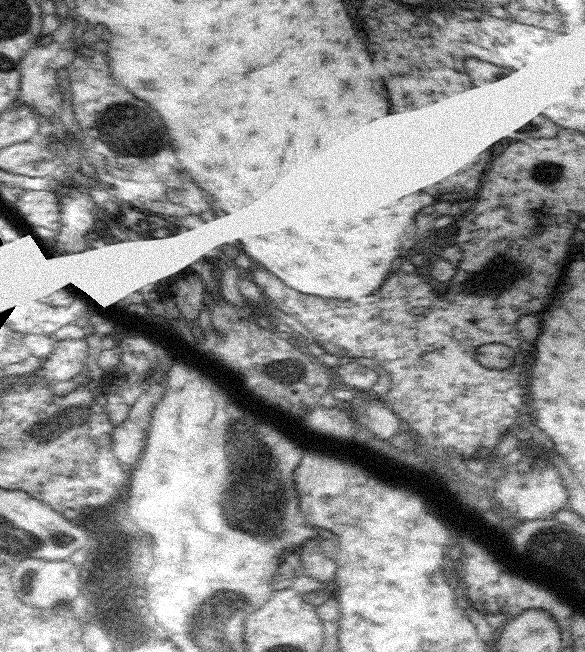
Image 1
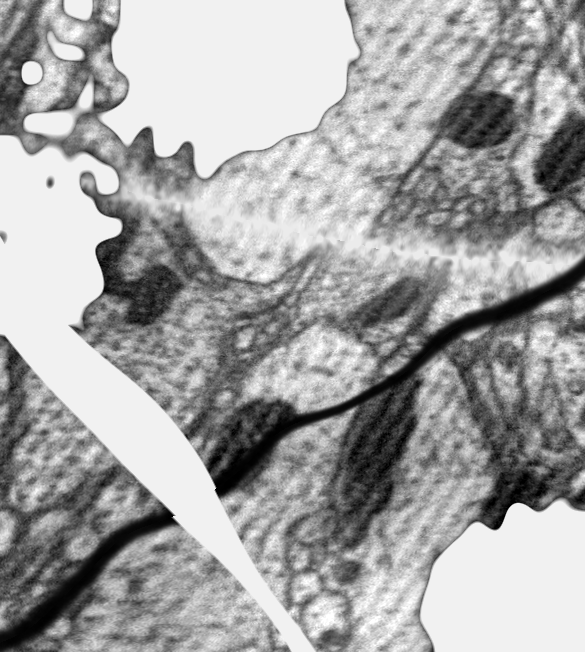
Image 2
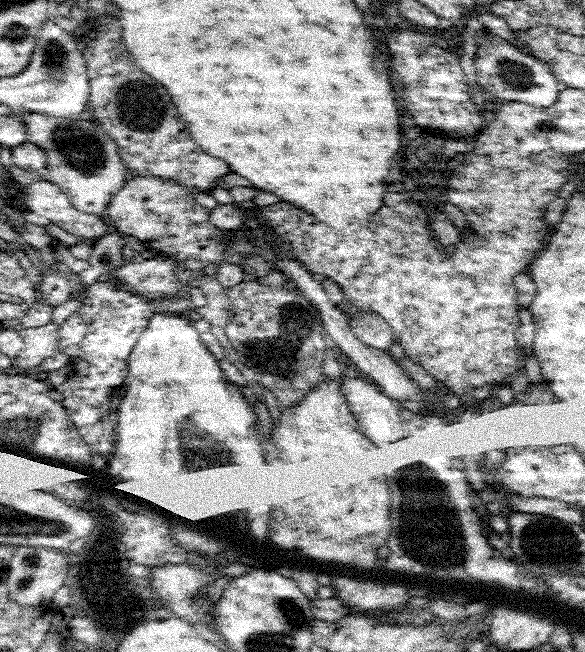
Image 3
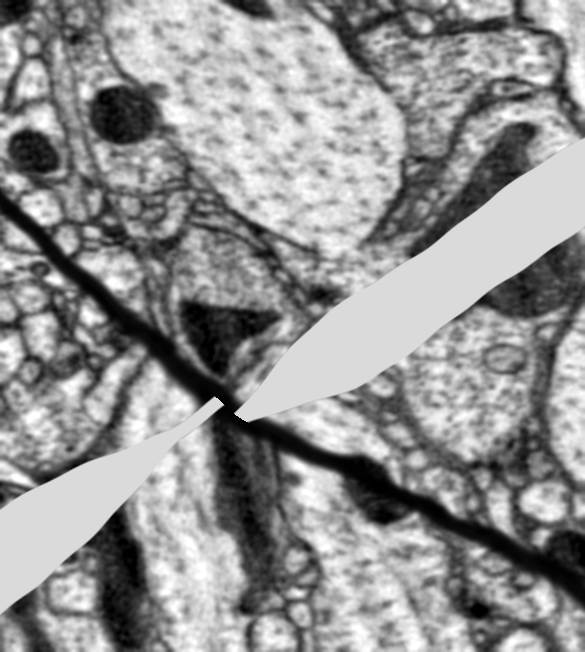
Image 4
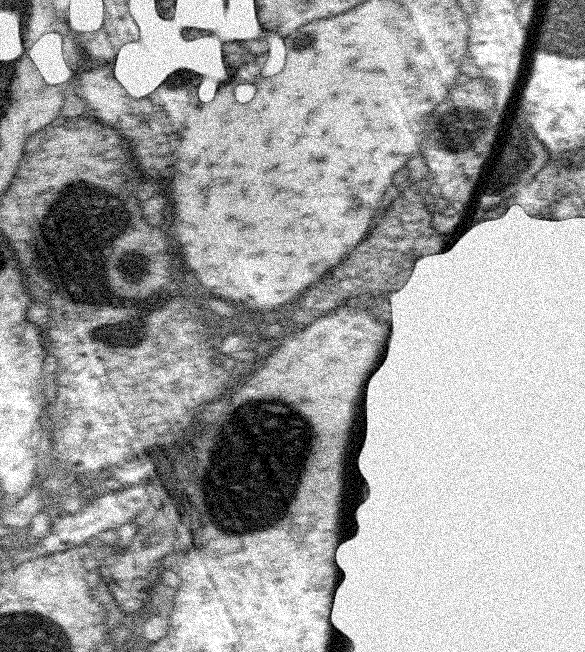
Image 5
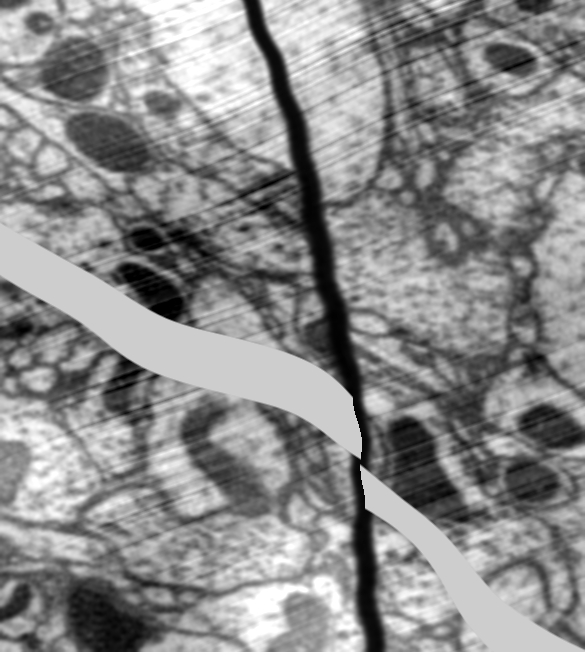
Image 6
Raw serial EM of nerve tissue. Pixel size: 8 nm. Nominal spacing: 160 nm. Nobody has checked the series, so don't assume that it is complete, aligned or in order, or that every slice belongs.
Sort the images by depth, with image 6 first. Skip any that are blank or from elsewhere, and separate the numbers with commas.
6, 3, 1, 4, 2, 5

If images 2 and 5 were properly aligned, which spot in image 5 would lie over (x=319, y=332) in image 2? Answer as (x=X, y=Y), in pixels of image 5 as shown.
(x=327, y=345)

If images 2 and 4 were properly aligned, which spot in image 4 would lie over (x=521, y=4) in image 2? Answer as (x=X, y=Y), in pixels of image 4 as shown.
(x=87, y=0)

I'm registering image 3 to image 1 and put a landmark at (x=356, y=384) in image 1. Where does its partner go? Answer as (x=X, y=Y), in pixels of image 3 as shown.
(x=360, y=344)

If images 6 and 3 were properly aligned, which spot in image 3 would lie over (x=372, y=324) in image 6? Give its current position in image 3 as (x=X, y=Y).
(x=380, y=333)

